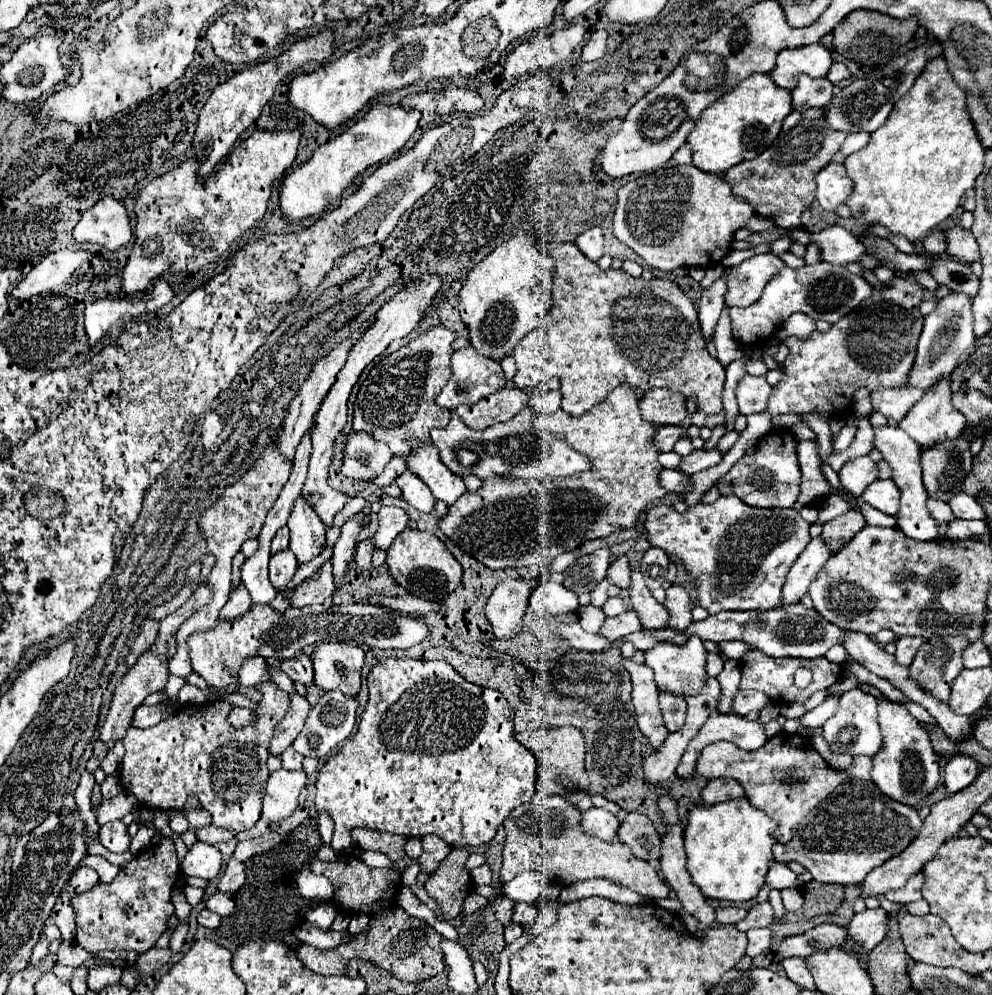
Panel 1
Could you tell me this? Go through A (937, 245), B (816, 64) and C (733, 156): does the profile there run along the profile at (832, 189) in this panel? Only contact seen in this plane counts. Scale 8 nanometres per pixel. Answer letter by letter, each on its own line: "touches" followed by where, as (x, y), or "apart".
A: apart
B: apart
C: apart

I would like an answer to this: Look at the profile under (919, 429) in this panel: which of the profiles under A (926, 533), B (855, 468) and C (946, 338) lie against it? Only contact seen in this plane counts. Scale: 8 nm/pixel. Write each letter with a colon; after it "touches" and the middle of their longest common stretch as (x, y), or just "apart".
A: touches (910, 436)
B: apart
C: touches (940, 380)

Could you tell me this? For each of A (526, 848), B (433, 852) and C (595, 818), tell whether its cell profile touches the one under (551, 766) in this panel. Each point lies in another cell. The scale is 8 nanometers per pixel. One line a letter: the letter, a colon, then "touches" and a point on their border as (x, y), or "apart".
A: touches (545, 798)
B: apart
C: apart

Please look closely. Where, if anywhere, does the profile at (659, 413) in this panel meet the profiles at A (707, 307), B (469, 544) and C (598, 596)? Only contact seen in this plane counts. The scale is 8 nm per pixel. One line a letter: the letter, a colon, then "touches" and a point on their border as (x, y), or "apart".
A: apart
B: touches (641, 413)
C: apart

